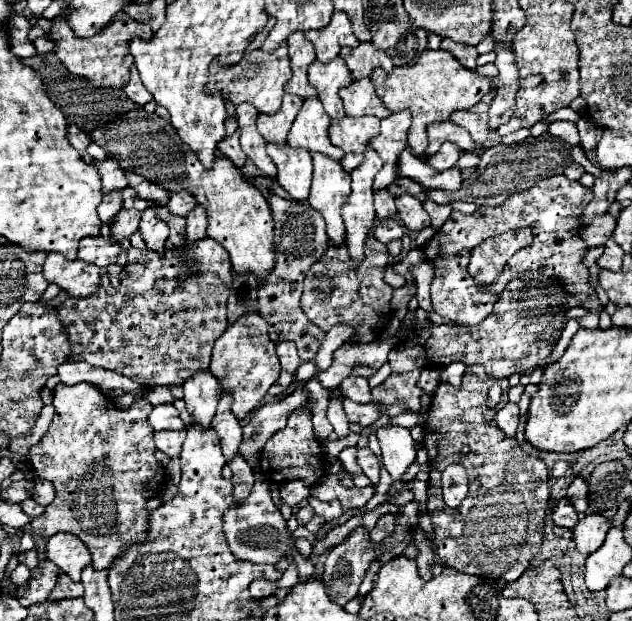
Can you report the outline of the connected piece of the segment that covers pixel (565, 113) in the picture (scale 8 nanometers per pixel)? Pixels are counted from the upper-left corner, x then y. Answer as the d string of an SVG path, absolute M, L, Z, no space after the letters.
M566 107L566 109L558 109L558 111L554 111L552 115L546 115L542 121L546 121L546 123L552 123L552 121L556 121L556 119L566 119L566 121L572 121L572 123L576 123L576 121L580 119L580 113L576 113L574 109Z

